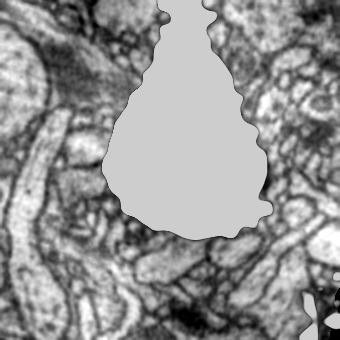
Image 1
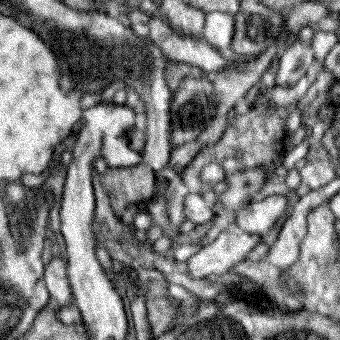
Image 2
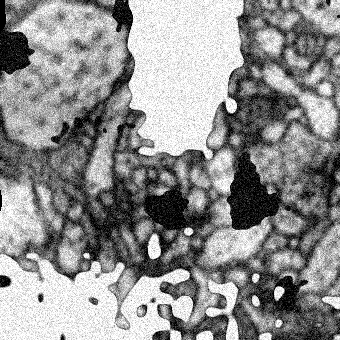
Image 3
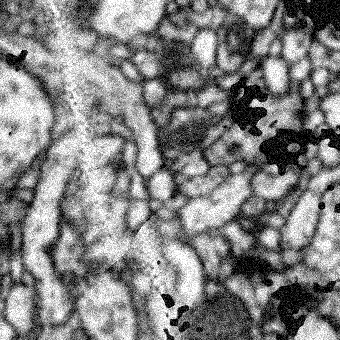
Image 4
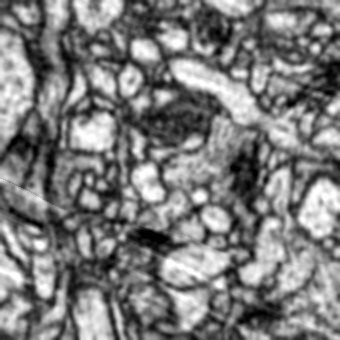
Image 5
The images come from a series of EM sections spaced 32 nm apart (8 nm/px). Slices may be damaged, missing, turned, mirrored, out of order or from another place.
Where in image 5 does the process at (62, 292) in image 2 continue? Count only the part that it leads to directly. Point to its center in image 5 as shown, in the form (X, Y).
(44, 272)

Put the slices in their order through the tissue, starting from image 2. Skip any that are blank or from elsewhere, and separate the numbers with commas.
2, 1, 4, 3, 5

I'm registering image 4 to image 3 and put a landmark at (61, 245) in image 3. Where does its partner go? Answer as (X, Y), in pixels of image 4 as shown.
(8, 301)

